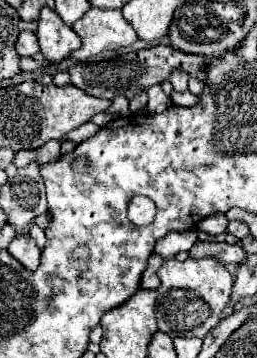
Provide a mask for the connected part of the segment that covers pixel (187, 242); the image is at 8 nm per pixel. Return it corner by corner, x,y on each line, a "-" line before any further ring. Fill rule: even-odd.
195,227
183,234
167,234
163,240
157,242
157,254
167,260
181,250
189,250
197,240
197,230
199,229

